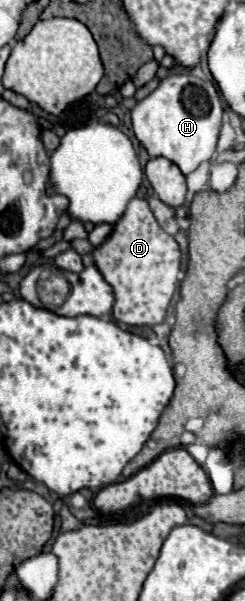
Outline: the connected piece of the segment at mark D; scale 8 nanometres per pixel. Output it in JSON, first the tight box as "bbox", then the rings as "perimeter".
{"bbox":[92,196,182,326],"perimeter":[[[134,196],[128,202],[126,212],[114,224],[110,238],[102,246],[94,248],[92,254],[104,280],[114,288],[116,304],[112,316],[118,322],[128,326],[156,326],[164,322],[168,304],[178,286],[182,254],[174,236],[166,234],[160,224],[156,224],[144,198]]]}

